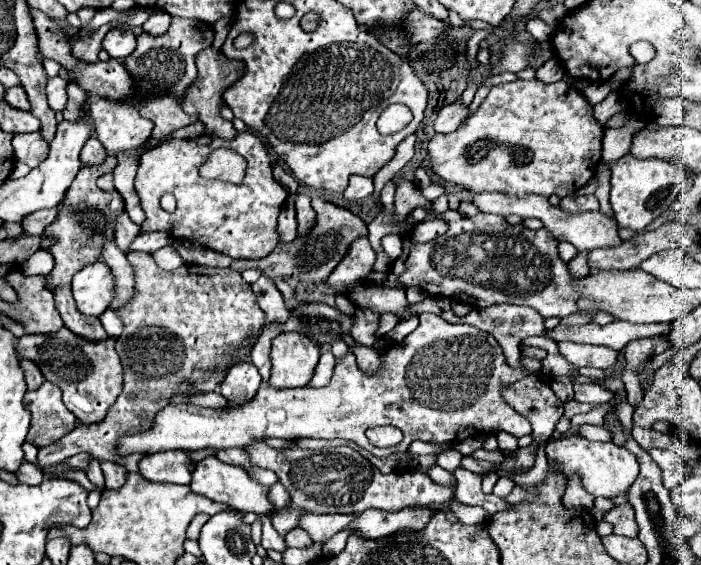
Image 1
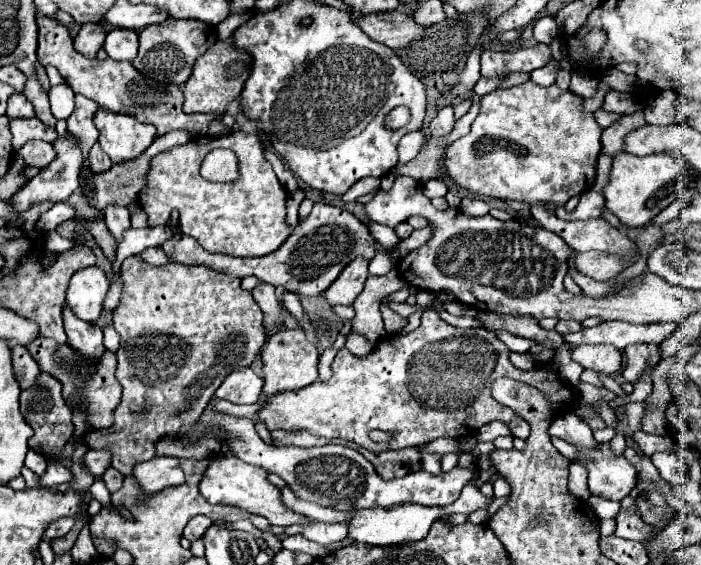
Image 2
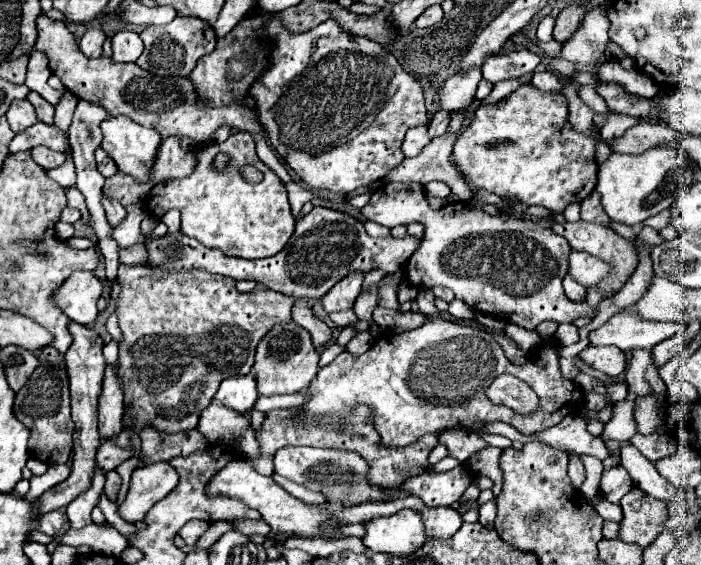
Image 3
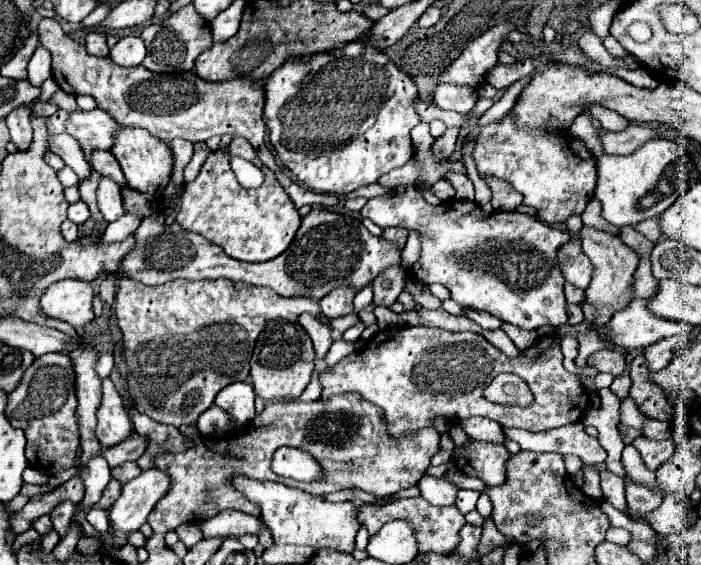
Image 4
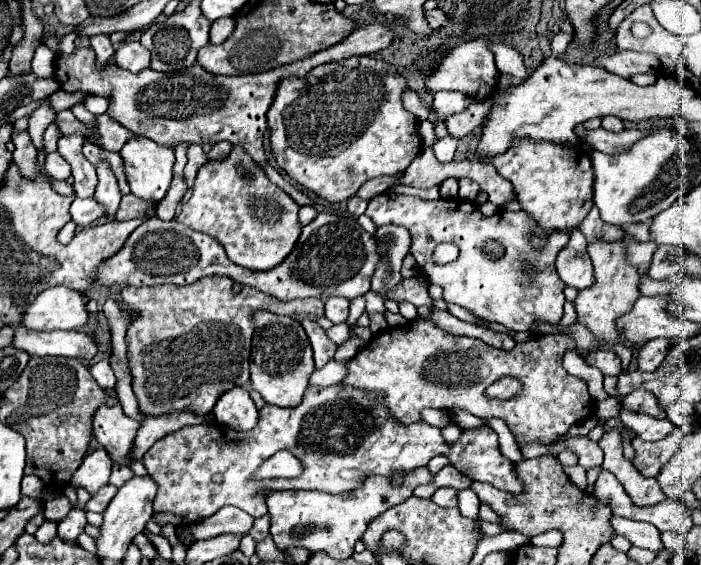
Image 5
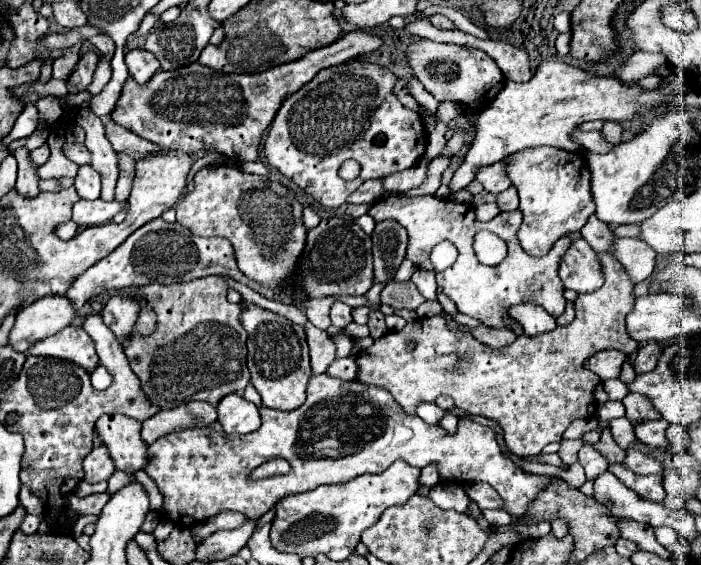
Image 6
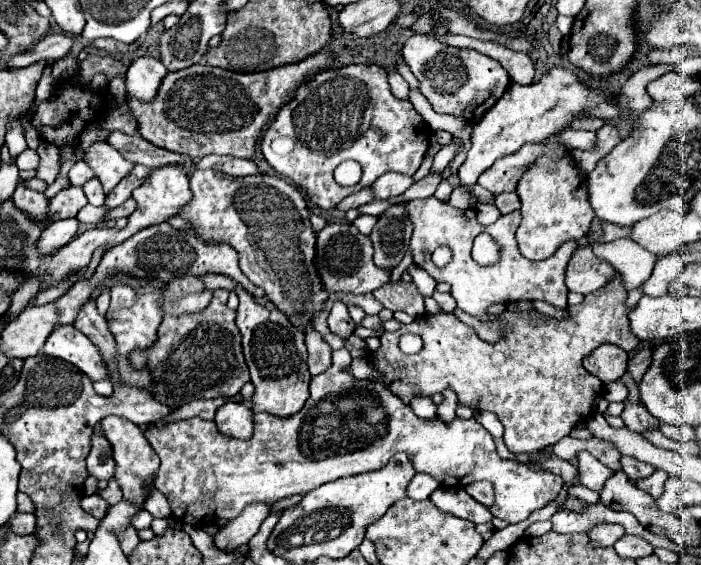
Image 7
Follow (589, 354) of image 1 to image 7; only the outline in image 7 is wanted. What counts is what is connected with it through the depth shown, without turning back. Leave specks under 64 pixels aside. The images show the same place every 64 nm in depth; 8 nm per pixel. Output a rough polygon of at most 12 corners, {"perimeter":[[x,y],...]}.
{"perimeter":[[614,344],[598,346],[584,368],[604,384],[626,372],[628,352]]}

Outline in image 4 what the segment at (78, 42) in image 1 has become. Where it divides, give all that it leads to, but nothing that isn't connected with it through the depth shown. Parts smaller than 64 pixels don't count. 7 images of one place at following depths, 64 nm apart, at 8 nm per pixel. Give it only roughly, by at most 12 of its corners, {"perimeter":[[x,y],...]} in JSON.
{"perimeter":[[86,36],[86,50],[92,56],[108,56],[106,36]]}

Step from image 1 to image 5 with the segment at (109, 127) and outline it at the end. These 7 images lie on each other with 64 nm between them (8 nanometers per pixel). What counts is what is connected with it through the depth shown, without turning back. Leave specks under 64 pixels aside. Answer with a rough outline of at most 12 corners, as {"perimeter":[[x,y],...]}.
{"perimeter":[[136,136],[120,154],[132,194],[156,206],[174,178],[174,150]]}

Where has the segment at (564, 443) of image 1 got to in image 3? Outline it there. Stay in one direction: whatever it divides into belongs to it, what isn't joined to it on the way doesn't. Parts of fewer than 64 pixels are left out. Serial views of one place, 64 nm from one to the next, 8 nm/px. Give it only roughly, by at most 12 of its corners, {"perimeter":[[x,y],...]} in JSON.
{"perimeter":[[622,466],[602,472],[600,490],[612,504],[634,483]]}

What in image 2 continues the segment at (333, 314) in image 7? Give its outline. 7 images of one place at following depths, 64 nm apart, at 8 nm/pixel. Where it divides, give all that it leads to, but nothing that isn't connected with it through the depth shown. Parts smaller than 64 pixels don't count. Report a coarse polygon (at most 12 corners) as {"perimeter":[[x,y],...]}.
{"perimeter":[[368,262],[348,264],[326,290],[330,306],[350,306],[368,278]]}

